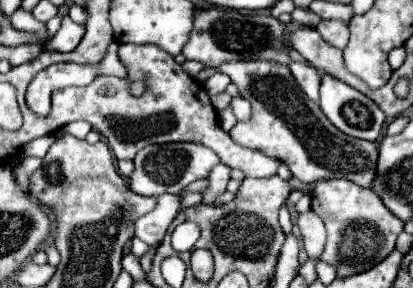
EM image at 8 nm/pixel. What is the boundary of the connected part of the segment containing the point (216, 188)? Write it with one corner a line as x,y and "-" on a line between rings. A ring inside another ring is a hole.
224,164
214,166
214,170
212,170
210,176
208,176
210,186
208,186
208,190
202,192
202,194
204,194
204,200
202,200
204,204
218,204
218,202
216,202
216,196
226,190
226,184
228,184
228,180
230,180
230,172
232,172
232,170
230,170
228,166
224,166

